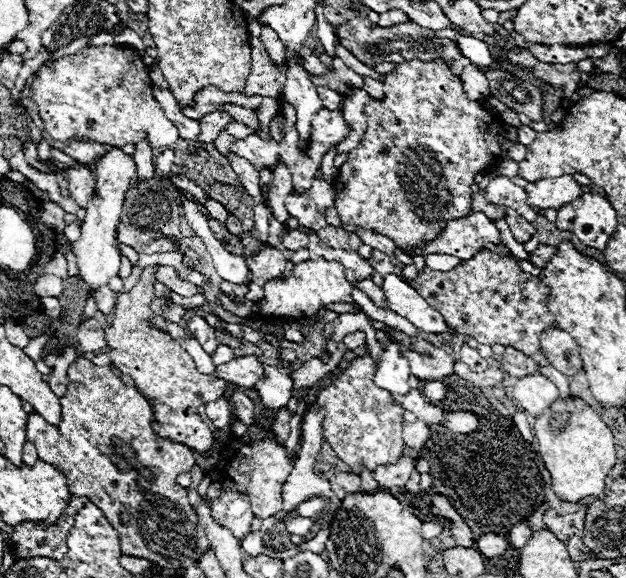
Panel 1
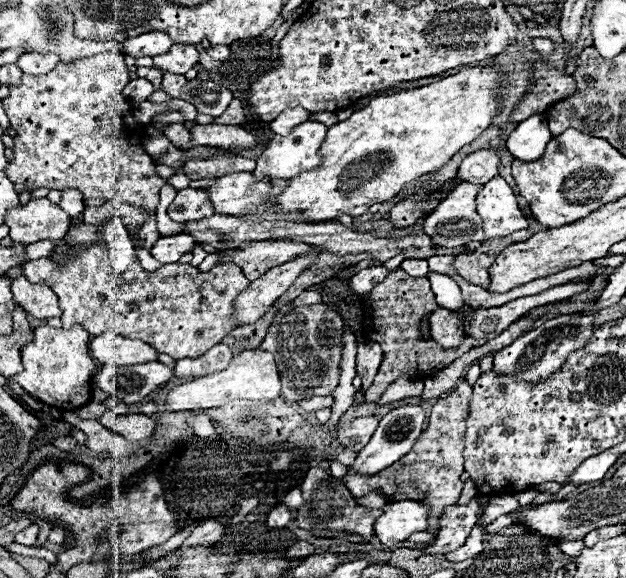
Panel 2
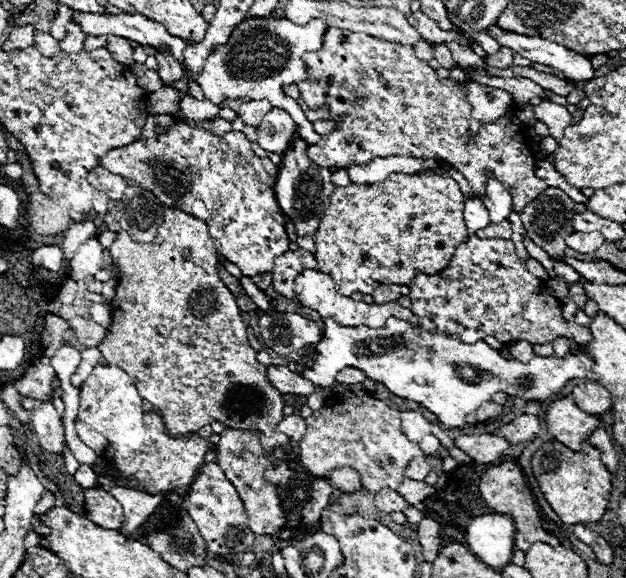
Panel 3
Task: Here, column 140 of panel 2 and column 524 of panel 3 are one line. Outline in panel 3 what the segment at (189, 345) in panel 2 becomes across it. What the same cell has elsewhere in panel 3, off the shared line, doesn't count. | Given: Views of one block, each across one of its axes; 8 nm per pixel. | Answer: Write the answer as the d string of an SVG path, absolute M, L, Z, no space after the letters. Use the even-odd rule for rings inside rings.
M472 236L456 248L448 268L436 274L420 272L408 288L412 312L422 328L458 334L468 344L484 340L486 336L494 336L504 344L516 340L546 344L564 336L586 346L592 340L588 328L564 320L560 300L548 294L544 282L524 268L522 260L516 256L512 240L480 240Z

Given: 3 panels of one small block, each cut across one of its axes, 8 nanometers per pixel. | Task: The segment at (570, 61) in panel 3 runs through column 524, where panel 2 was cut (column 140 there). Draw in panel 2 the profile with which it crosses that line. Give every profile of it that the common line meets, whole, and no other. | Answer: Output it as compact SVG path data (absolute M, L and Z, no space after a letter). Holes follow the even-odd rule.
M150 32L144 36L136 36L136 38L128 38L122 44L122 54L128 54L132 58L144 58L144 56L160 56L166 54L172 46L172 40L168 34L162 32Z

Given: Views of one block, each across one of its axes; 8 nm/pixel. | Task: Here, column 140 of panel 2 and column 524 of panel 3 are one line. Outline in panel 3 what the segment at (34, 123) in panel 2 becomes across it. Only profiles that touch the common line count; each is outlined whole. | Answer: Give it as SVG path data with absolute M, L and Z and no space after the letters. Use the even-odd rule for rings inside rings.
M328 28L324 32L324 42L318 52L306 52L304 64L308 78L298 82L298 90L302 100L312 110L326 108L330 118L338 122L338 128L326 134L318 144L308 144L306 154L312 162L322 168L348 168L352 164L368 164L376 156L410 156L410 158L434 158L438 162L450 162L472 186L474 194L484 194L486 174L492 172L502 186L510 192L514 200L514 212L522 212L536 196L540 196L548 182L534 176L534 150L530 148L530 130L524 122L520 122L514 112L500 118L496 124L484 124L480 128L474 144L468 140L468 124L470 124L470 104L464 100L466 84L458 84L452 78L440 82L436 78L436 70L428 66L428 62L418 60L410 46L398 42L378 40L366 34L348 32L342 28ZM526 230L522 232L522 242L524 242L524 246L526 246L526 250L528 250L528 254L532 256L532 258L536 258L544 268L546 268L546 272L550 274L550 278L557 277L554 274L554 260L540 248L540 246L536 246L528 236L526 236Z

